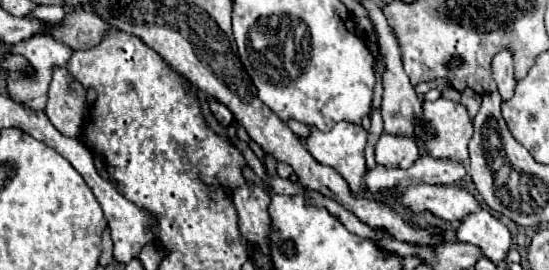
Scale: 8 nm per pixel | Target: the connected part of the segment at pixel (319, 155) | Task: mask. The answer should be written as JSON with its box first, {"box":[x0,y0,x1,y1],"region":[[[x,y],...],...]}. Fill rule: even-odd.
{"box":[305,122,369,194],"region":[[[337,122],[329,132],[311,130],[311,136],[305,140],[305,146],[319,164],[331,166],[337,174],[341,174],[343,180],[349,184],[349,190],[353,194],[363,194],[365,192],[365,180],[363,178],[367,172],[367,168],[365,168],[367,138],[369,138],[369,132],[363,126],[355,126],[349,122]]]}

